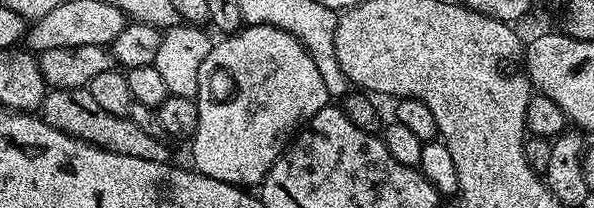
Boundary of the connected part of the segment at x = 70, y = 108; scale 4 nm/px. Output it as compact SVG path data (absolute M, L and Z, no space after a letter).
M87 87L76 89L53 88L44 95L44 101L39 110L39 115L54 130L70 134L79 140L85 140L107 152L122 154L130 158L146 158L146 162L169 163L167 143L158 138L152 138L145 131L138 130L138 126L129 120L128 116L115 116L110 114L110 120L106 118L106 110L98 106L98 101L89 94Z

